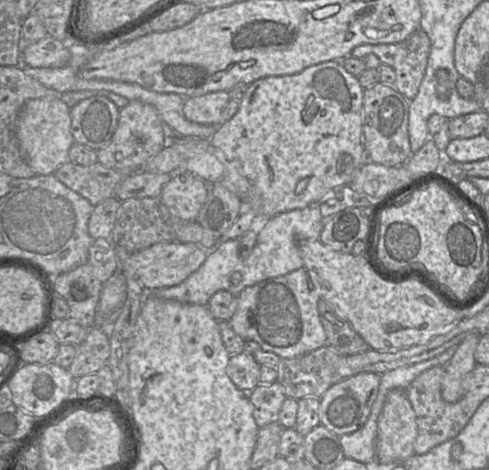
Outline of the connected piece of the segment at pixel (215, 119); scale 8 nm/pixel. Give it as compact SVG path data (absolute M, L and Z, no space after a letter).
M229 91L207 93L202 96L188 97L183 106L184 116L198 124L222 125L220 116L230 101Z

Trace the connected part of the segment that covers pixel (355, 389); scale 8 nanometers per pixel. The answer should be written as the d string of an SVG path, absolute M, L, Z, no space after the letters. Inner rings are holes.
M363 372L333 384L320 398L320 424L337 435L354 432L367 421L377 397L381 374Z

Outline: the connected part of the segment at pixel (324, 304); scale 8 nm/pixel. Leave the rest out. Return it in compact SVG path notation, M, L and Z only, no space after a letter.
M320 299L317 307L327 336L327 346L335 348L342 355L358 354L370 349L354 328L338 316L330 302Z

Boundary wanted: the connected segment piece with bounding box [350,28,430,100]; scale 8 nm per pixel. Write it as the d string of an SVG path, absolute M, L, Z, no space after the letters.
M417 29L404 41L394 44L362 44L358 45L350 53L351 57L363 58L368 54L376 55L382 64L392 67L396 73L396 81L393 87L407 99L412 100L418 93L423 80L430 52L430 40L427 34Z

